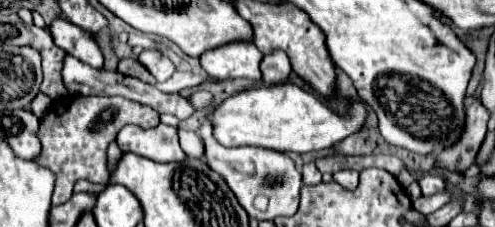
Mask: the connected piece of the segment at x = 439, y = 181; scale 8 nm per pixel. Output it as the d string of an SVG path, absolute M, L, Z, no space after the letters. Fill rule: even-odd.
M425 174L421 180L421 190L423 190L423 196L433 196L433 194L439 194L445 190L445 180L441 176L431 176L431 174Z

